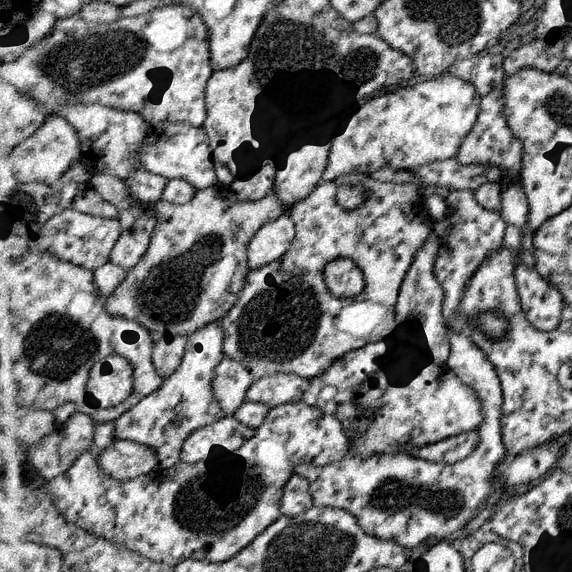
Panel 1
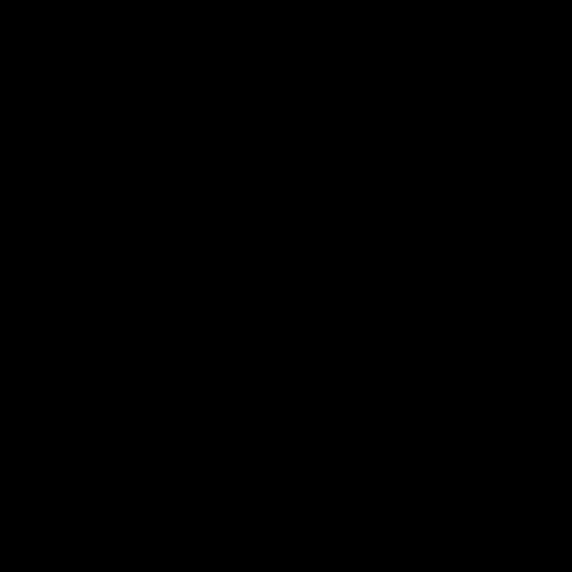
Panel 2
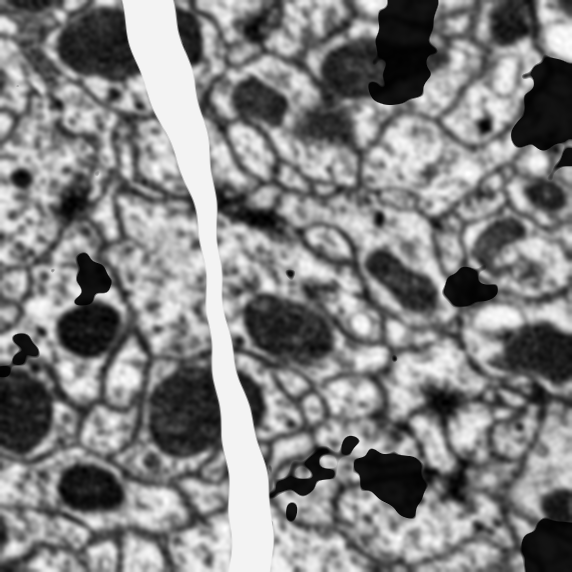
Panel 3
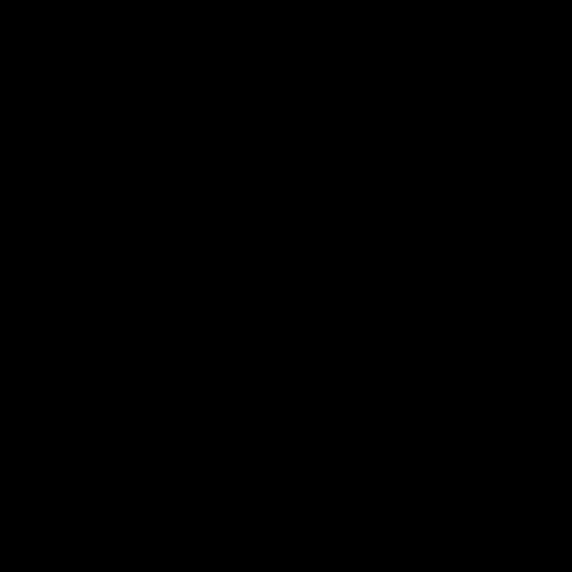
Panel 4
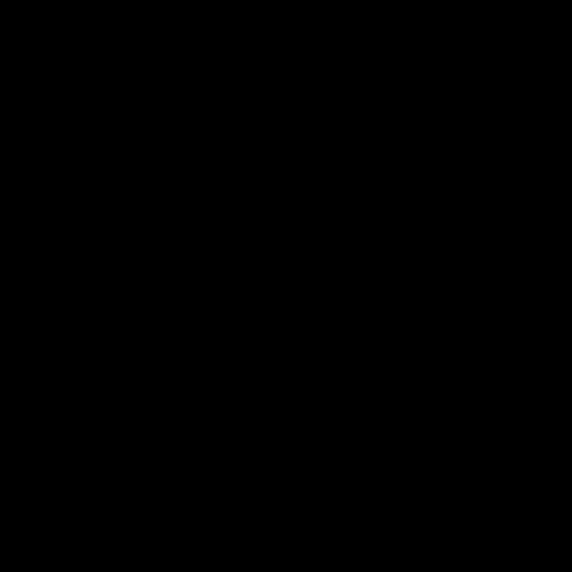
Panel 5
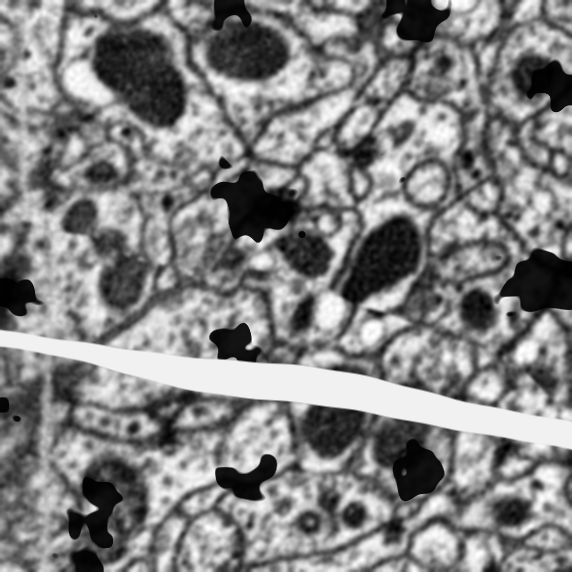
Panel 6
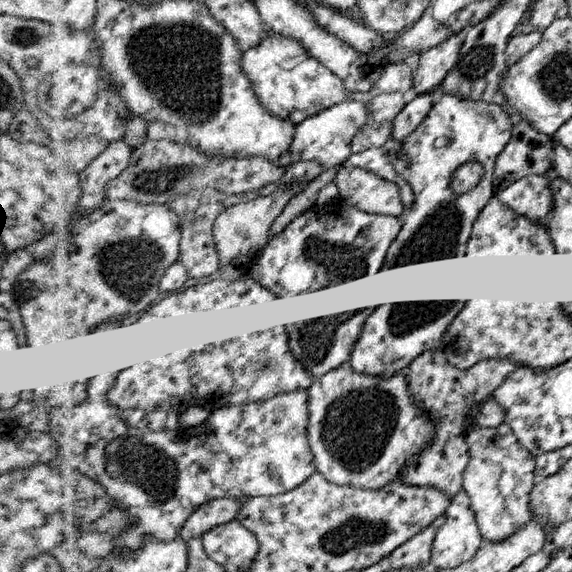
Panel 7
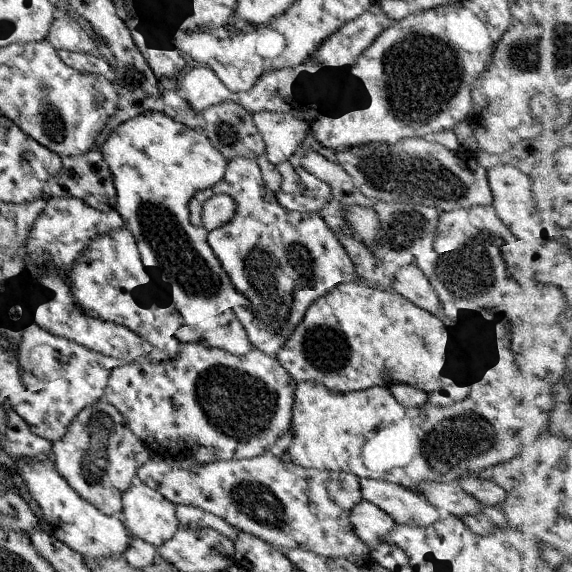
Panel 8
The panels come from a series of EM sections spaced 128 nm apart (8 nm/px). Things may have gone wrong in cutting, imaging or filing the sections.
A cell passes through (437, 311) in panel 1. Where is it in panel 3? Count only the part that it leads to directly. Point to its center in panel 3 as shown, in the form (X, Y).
(125, 374)

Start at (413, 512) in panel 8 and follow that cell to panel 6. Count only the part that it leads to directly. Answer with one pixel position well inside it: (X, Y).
(207, 500)

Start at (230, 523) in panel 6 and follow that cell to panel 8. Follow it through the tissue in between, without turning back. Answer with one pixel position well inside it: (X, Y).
(369, 524)

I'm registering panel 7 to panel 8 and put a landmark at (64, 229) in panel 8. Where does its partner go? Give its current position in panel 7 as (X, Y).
(543, 208)

